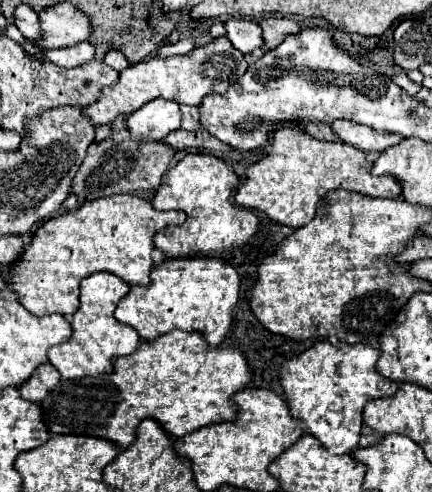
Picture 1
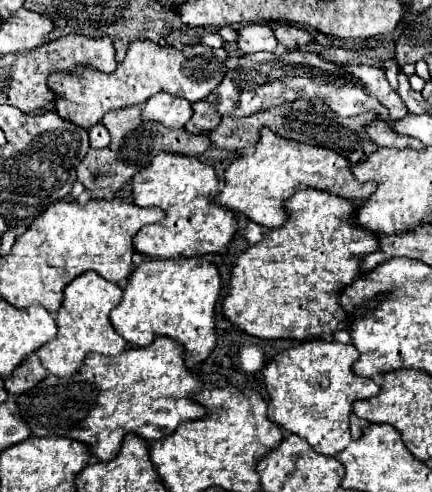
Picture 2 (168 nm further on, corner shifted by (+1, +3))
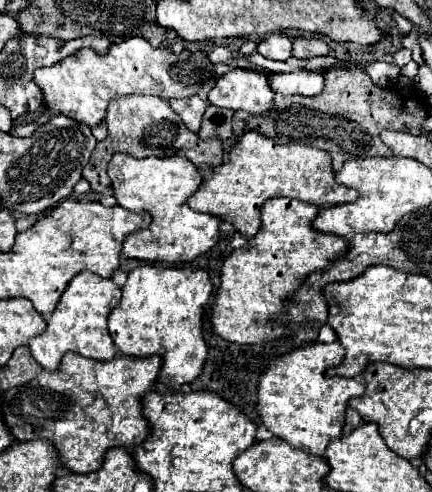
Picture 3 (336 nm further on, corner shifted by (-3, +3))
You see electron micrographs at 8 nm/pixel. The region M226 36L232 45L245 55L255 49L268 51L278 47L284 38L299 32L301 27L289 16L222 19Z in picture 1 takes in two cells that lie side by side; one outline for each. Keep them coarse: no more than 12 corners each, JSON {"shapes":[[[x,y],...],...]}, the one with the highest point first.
{"shapes":[[[289,16],[259,17],[263,51],[301,27]],[[222,19],[226,36],[245,55],[263,47],[258,19]]]}

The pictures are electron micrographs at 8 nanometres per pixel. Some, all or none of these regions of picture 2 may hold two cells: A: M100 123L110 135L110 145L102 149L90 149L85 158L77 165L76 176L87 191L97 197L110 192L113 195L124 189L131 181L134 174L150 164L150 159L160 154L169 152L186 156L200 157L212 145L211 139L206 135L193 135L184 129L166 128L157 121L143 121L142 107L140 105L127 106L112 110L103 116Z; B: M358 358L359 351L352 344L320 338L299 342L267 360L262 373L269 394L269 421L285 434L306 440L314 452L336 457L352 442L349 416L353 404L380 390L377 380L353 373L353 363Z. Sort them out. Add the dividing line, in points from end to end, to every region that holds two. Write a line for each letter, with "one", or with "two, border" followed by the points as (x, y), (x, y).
A: one
B: one

